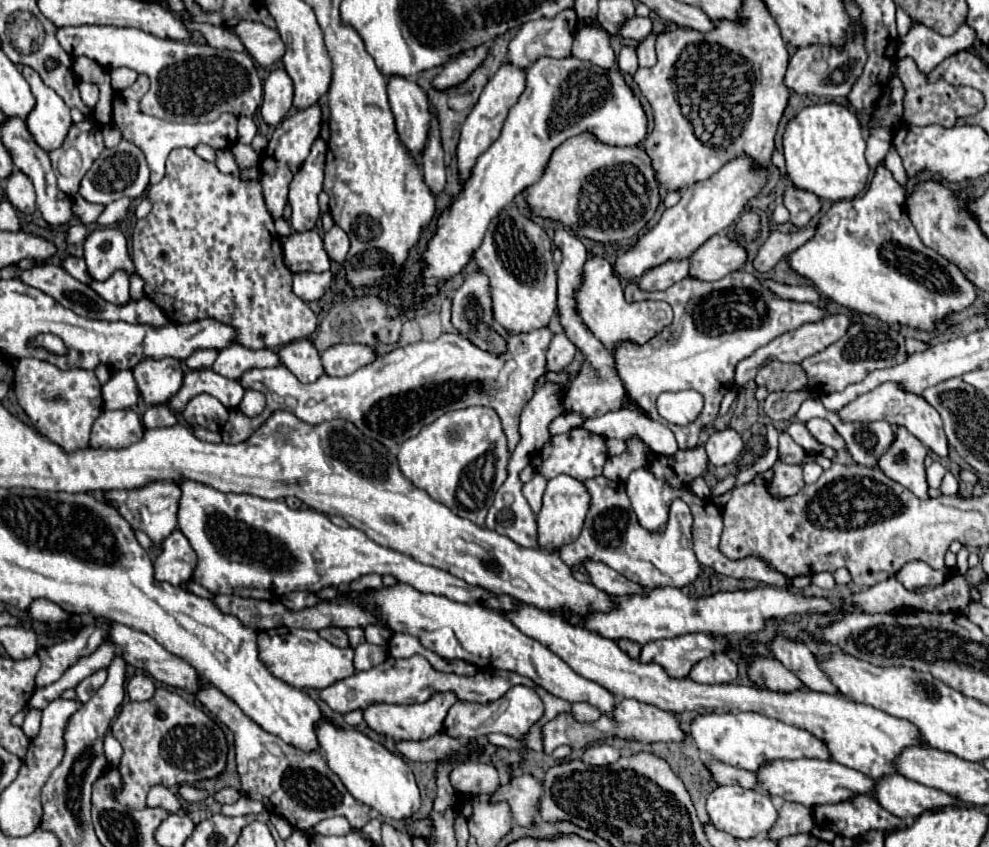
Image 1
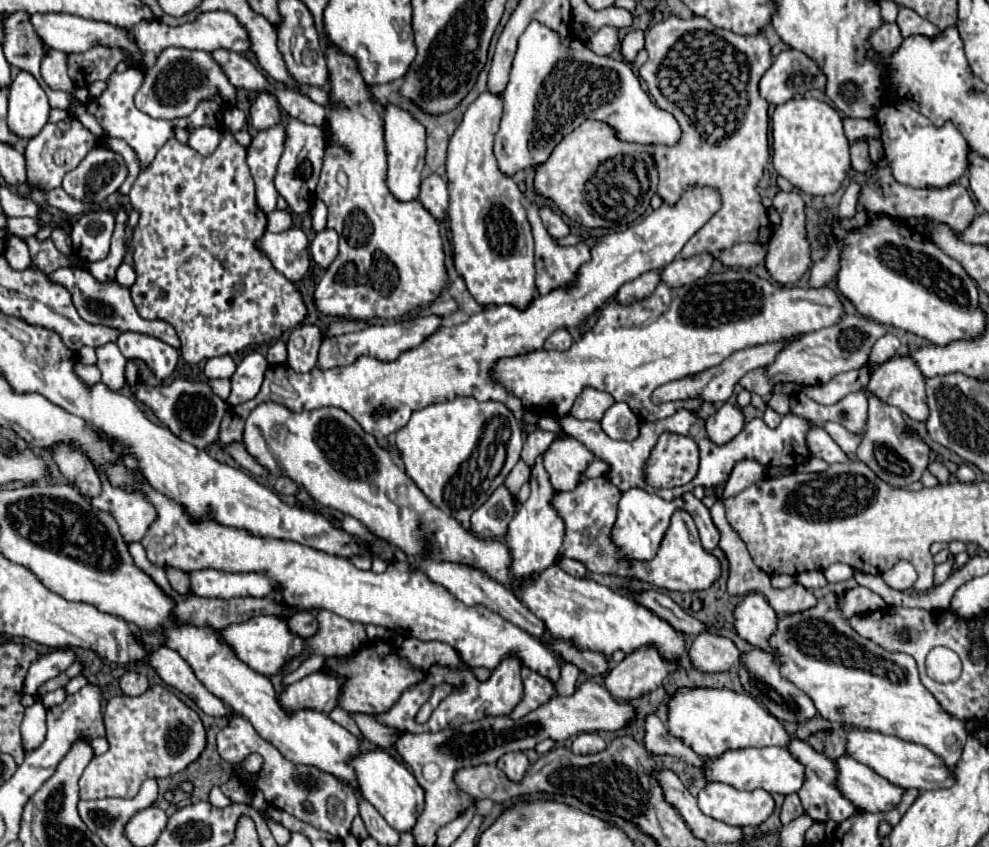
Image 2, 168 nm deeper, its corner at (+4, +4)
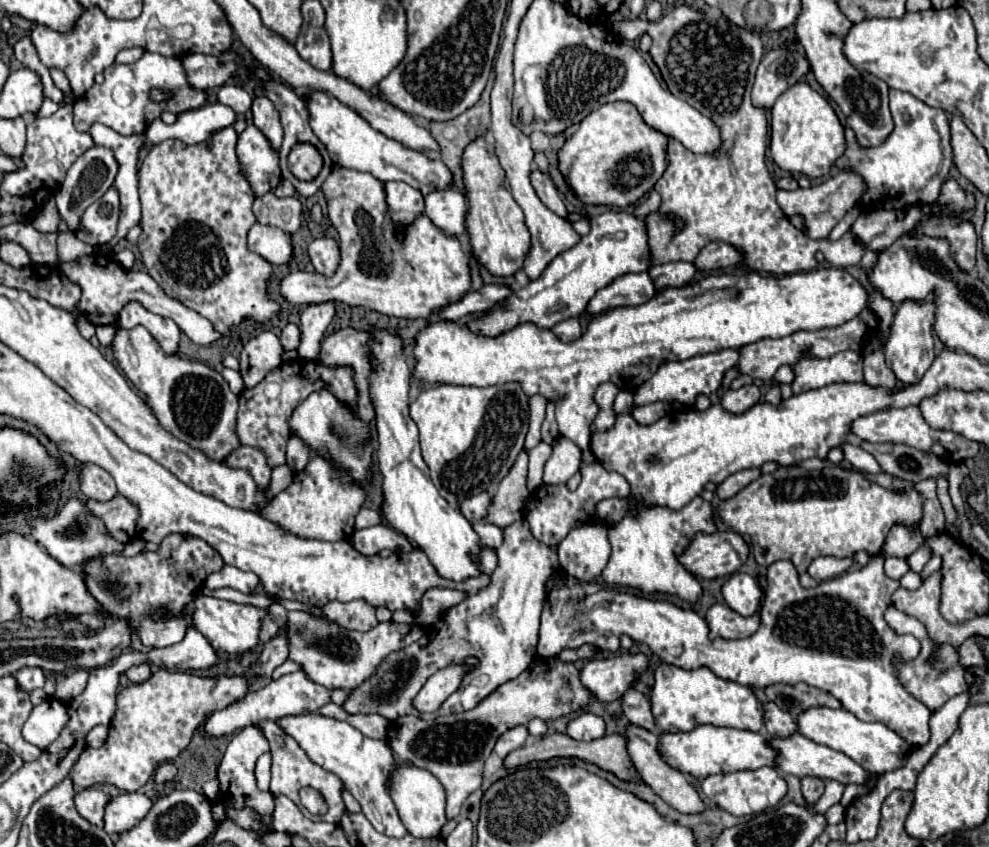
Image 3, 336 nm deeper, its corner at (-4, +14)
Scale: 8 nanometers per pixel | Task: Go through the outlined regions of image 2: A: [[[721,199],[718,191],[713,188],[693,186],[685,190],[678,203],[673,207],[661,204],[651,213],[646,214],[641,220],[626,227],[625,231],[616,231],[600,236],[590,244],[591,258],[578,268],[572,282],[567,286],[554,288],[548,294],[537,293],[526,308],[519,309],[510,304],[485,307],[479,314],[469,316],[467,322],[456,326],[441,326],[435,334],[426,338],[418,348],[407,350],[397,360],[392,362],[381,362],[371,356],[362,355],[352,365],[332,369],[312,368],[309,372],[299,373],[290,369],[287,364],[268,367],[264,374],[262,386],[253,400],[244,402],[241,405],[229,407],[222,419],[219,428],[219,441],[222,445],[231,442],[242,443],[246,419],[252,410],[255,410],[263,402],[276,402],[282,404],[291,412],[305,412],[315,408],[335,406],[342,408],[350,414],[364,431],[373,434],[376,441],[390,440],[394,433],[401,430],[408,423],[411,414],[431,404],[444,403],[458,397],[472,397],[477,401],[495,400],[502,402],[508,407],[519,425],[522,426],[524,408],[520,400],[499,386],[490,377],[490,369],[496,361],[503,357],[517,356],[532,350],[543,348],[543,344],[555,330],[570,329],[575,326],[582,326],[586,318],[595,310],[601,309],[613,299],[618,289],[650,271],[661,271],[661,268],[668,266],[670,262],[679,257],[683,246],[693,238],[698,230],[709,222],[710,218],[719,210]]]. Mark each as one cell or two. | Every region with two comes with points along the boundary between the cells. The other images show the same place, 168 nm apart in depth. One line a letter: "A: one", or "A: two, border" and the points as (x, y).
A: one

